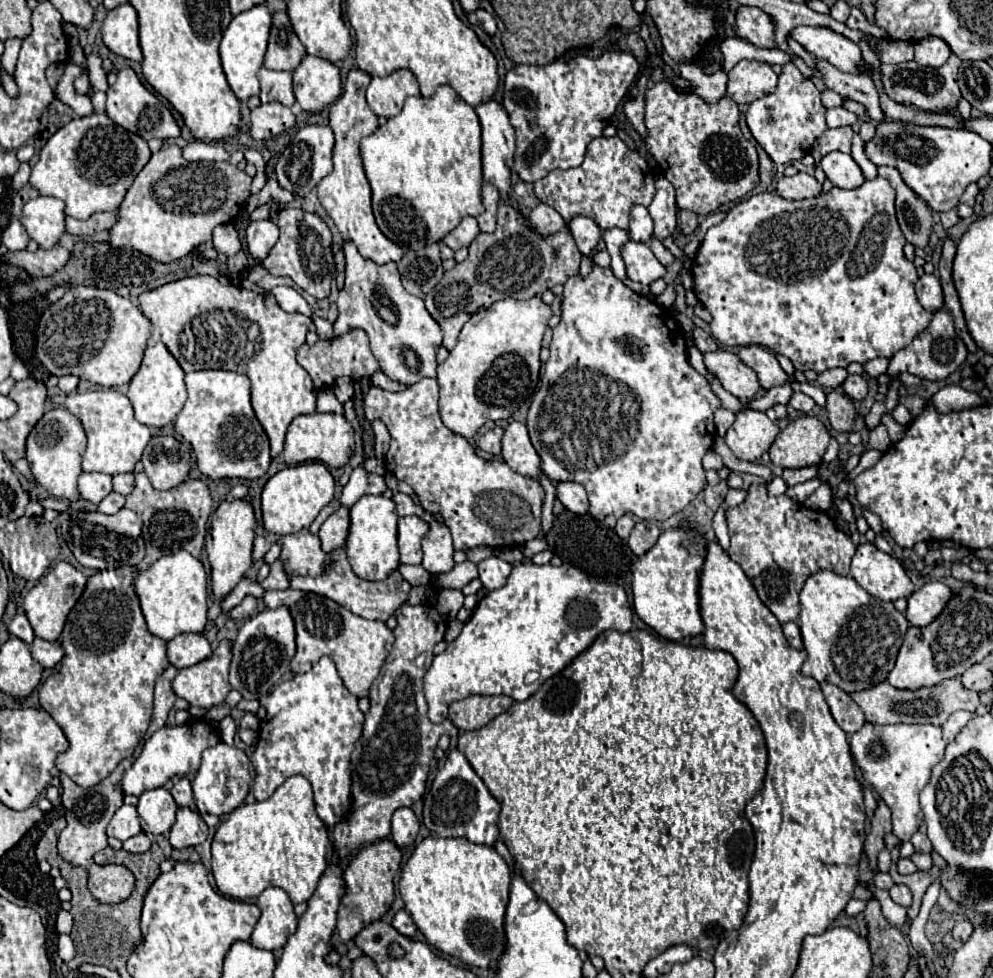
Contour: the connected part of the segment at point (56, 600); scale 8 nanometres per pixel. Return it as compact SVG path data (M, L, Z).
M56 562L50 572L46 576L42 576L38 580L36 586L32 586L28 590L28 594L24 596L24 612L34 628L34 634L38 638L44 638L44 640L58 640L60 634L62 634L62 628L64 628L64 622L72 610L72 606L78 602L80 594L84 592L84 586L86 586L86 576L76 570L72 564L68 562Z

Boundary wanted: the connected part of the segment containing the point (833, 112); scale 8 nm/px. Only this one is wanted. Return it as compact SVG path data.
M842 106L840 108L830 108L826 110L826 122L828 122L828 128L840 128L840 126L854 126L858 122L858 116L854 112L848 112L844 110Z

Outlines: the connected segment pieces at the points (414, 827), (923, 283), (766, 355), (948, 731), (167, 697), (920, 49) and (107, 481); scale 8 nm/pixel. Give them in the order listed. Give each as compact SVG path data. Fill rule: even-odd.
M400 808L396 814L392 814L392 840L404 848L414 842L418 834L418 818L414 816L412 808Z
M924 274L916 282L916 294L918 294L918 302L930 312L936 312L944 306L942 286L940 286L940 280L934 274Z
M752 344L752 346L742 346L740 352L738 352L738 356L740 356L740 360L742 360L746 366L750 366L750 368L758 374L758 380L760 380L760 384L762 384L764 390L768 390L768 388L772 388L772 386L786 384L786 382L790 382L794 388L798 388L798 386L796 386L796 380L790 378L790 376L780 368L776 356L774 356L768 348L756 346L756 344Z
M960 710L960 712L952 714L952 716L942 724L944 740L946 740L946 742L954 742L954 738L960 734L960 730L968 724L968 720L970 720L972 716L974 716L974 714L972 714L972 712L966 712L966 710Z
M170 666L158 680L156 680L156 688L154 688L154 716L150 722L148 732L144 734L144 740L148 740L158 728L162 728L166 724L166 716L170 712L170 708L176 702L176 694L172 690L172 680L176 676L176 668Z
M922 38L916 42L916 62L920 66L932 66L940 68L948 58L952 50L948 50L948 44L942 38Z
M82 472L78 480L78 490L82 498L100 504L102 498L106 498L112 492L112 476L100 472Z

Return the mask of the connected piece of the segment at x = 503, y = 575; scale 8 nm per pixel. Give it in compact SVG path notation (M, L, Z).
M492 556L492 558L482 560L478 564L478 570L480 570L480 580L482 580L484 588L486 590L496 590L496 588L504 586L504 582L508 580L508 574L512 572L512 564Z

